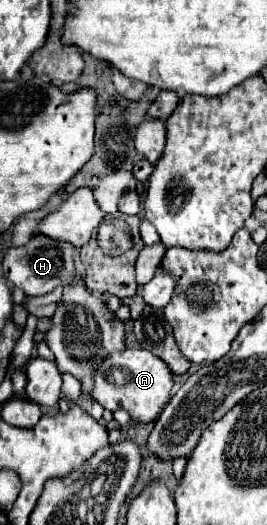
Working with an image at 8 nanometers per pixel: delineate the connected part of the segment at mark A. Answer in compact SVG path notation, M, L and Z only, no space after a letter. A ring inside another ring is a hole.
M124 349L110 353L110 357L106 357L106 361L102 361L102 365L94 371L94 387L90 397L108 411L126 409L136 423L152 423L166 405L170 389L172 373L162 359L146 349Z

